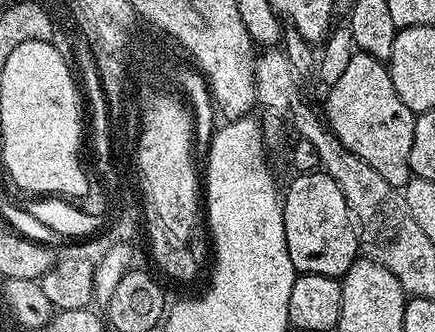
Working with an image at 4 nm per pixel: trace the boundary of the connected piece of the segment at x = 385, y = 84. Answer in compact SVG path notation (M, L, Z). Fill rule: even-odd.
M356 51L339 81L328 87L327 93L323 116L331 133L394 188L406 187L412 179L409 153L416 115L397 97L386 65L375 56Z

